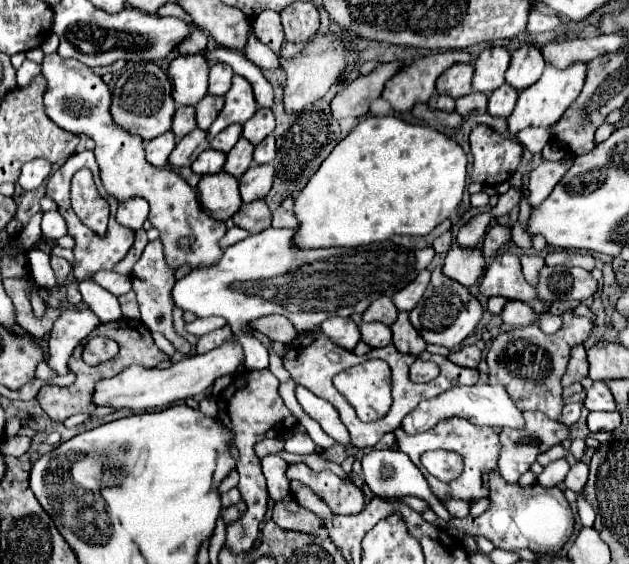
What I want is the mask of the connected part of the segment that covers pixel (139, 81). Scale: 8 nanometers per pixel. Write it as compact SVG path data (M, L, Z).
M137 63L135 67L129 67L121 73L111 103L111 117L121 129L131 135L139 135L143 141L151 141L171 129L173 115L175 101L171 97L171 83L167 79L167 71L163 71L155 63Z

